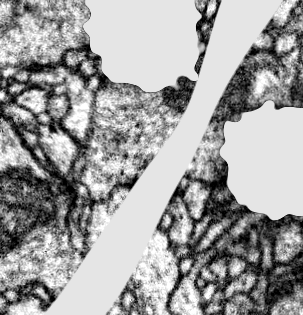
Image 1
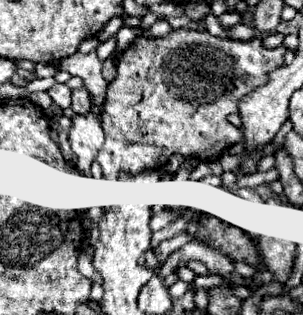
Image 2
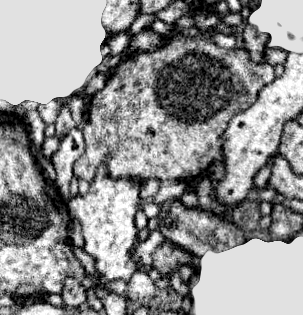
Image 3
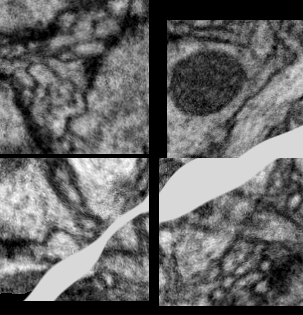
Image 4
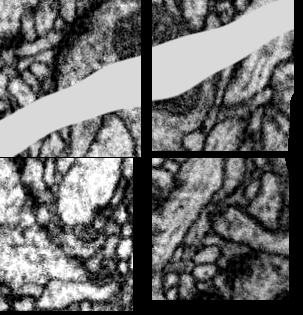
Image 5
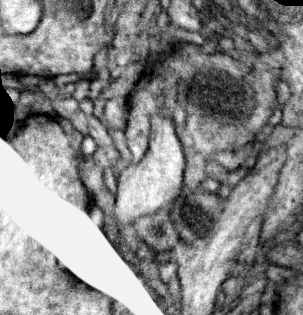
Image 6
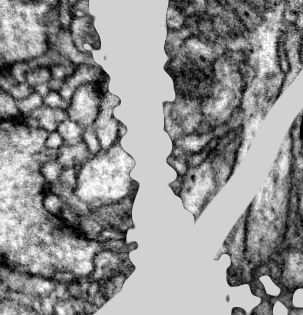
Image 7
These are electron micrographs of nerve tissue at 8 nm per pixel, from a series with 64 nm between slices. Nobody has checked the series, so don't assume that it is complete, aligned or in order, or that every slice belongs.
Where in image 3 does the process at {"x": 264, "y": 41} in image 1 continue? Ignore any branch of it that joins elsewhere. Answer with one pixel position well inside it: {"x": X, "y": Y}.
{"x": 224, "y": 41}

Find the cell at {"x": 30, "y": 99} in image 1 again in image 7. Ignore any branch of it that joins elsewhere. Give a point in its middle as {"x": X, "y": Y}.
{"x": 73, "y": 134}

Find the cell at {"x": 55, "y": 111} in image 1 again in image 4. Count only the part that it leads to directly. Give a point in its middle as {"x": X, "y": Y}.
{"x": 59, "y": 91}

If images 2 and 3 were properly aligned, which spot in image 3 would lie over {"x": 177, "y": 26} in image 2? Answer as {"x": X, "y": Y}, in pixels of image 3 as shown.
{"x": 183, "y": 36}

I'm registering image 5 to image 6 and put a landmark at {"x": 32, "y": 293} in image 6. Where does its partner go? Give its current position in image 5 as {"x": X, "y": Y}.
{"x": 14, "y": 249}

